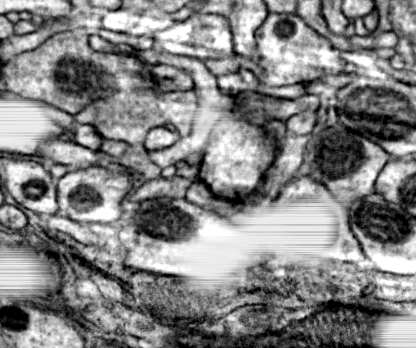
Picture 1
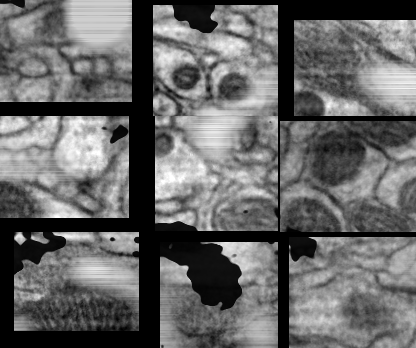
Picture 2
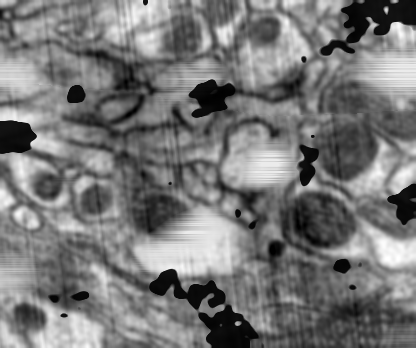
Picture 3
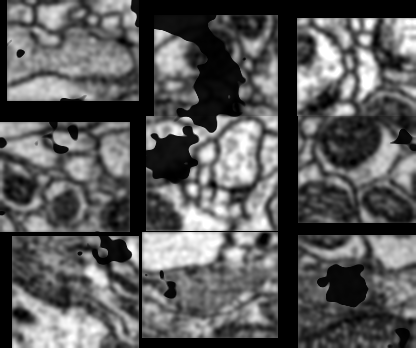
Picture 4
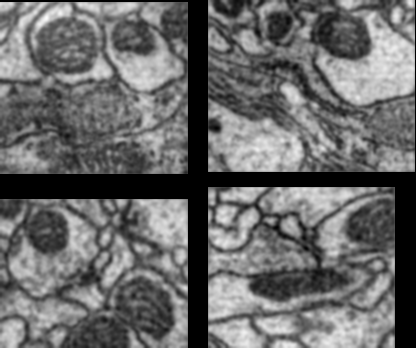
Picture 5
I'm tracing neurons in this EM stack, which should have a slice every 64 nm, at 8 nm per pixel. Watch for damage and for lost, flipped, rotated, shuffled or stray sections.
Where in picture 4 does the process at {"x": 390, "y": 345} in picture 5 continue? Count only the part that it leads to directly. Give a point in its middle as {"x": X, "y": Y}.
{"x": 206, "y": 155}

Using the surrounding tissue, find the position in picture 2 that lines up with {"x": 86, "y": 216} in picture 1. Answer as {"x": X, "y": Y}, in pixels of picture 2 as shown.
{"x": 238, "y": 104}

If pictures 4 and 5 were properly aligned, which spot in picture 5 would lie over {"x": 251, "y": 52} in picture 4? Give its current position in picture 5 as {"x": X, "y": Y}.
{"x": 9, "y": 236}

